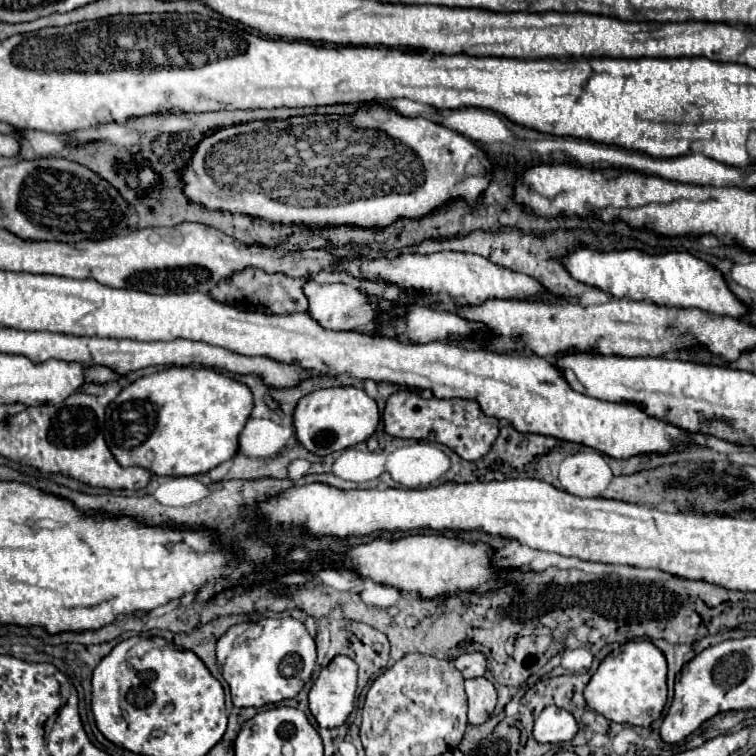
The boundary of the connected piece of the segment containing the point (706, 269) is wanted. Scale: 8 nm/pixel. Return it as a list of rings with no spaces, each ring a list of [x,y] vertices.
[[[581,248],[565,258],[569,274],[589,286],[597,286],[615,298],[645,300],[659,306],[681,306],[715,312],[719,316],[739,318],[747,308],[731,294],[721,272],[689,252],[669,252],[663,256],[647,256],[639,250],[625,252],[595,252]]]

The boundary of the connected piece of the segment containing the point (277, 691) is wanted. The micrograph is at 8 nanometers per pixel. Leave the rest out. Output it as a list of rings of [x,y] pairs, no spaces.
[[[265,618],[261,626],[261,636],[253,640],[243,634],[243,626],[235,626],[217,642],[217,664],[231,688],[231,700],[237,708],[261,708],[285,698],[295,698],[311,678],[317,662],[315,642],[299,620]]]

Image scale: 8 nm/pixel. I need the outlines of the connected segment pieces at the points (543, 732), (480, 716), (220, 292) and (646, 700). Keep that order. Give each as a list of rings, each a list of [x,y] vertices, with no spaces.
[[[547,706],[533,726],[533,736],[539,744],[559,744],[569,742],[577,734],[577,722],[575,718],[559,708],[559,706]]]
[[[487,678],[465,680],[465,692],[469,696],[469,724],[483,724],[497,702],[497,692]]]
[[[249,266],[249,270],[241,270],[241,274],[233,274],[233,278],[225,278],[225,282],[217,282],[209,296],[221,304],[245,310],[245,312],[263,312],[267,316],[285,316],[297,312],[309,312],[309,300],[301,286],[305,286],[307,278],[289,278],[287,274],[265,274],[265,270],[257,270]]]
[[[647,640],[625,642],[615,648],[593,674],[585,688],[585,700],[591,710],[617,724],[649,726],[667,704],[667,662],[657,646]]]

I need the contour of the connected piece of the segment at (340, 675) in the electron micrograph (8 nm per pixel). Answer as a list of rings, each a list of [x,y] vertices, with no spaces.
[[[335,656],[309,692],[309,708],[321,728],[341,726],[351,710],[357,688],[357,664],[349,656]]]

